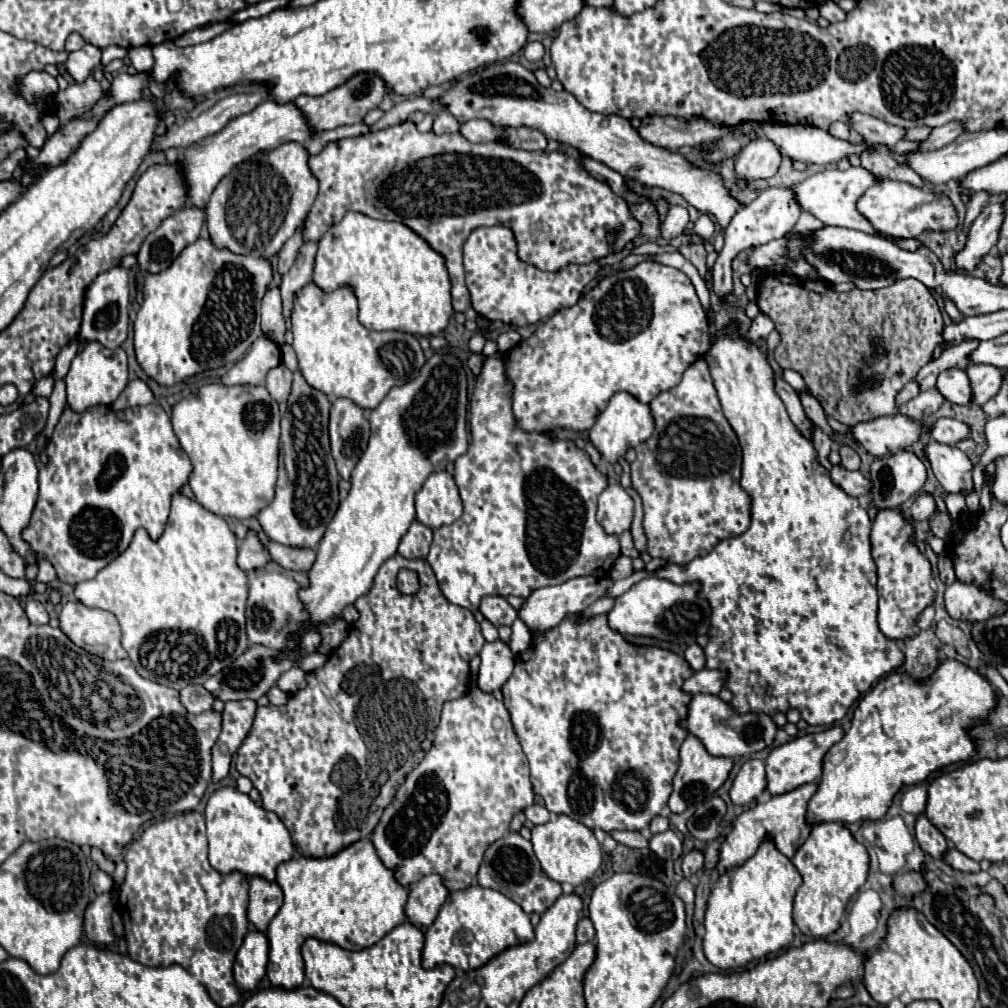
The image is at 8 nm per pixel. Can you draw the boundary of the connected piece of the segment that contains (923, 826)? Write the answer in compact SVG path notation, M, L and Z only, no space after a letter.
M924 815L916 819L916 839L922 851L928 853L932 859L944 859L948 851L948 841Z

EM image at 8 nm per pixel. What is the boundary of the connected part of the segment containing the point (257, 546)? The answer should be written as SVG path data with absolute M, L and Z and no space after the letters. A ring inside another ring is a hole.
M248 529L246 537L240 541L240 547L238 547L238 567L244 571L252 571L256 567L264 567L268 559L270 559L270 553L260 543L258 533Z

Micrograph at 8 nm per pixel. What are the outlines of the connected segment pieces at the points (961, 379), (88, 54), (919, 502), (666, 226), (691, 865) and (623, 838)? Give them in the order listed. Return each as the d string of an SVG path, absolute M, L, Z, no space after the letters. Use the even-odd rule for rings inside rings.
M944 371L944 375L940 375L936 387L952 403L958 403L958 405L972 403L970 379L964 371Z
M86 43L82 49L78 49L78 51L68 55L66 69L74 77L76 83L84 83L86 81L86 77L100 63L100 55L102 55L102 49L96 47L96 45L90 45L90 43Z
M930 493L916 497L914 503L912 503L912 507L910 507L910 515L912 515L914 521L928 519L934 511L936 511L936 501L934 501L934 497Z
M674 205L670 207L666 219L662 221L662 237L664 239L672 239L672 237L678 237L688 225L688 211L680 205Z
M692 849L688 855L684 855L682 859L682 871L684 871L684 877L688 879L690 875L694 875L696 871L700 871L704 865L704 853L698 851L698 849Z
M610 831L608 835L626 847L634 847L634 849L648 847L648 839L638 831Z

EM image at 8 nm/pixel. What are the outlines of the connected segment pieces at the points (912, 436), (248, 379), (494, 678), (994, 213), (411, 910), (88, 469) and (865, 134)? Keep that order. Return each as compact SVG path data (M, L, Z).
M894 415L894 417L880 417L872 423L858 423L852 427L854 437L862 443L862 447L876 455L890 455L898 449L906 449L920 439L926 427L912 417Z
M260 337L260 339L256 339L256 343L248 351L248 355L240 363L236 363L220 379L220 383L224 383L224 385L244 385L244 383L262 385L264 375L276 365L280 365L278 345L268 337Z
M496 639L492 643L484 643L480 651L480 675L478 687L486 693L500 689L514 669L514 655L506 641Z
M992 201L988 203L978 219L972 223L966 239L964 251L956 255L956 265L958 269L964 271L974 271L978 261L990 253L990 249L996 245L1000 227L1004 221L1004 205L1002 201Z
M432 873L420 879L416 885L410 887L410 897L406 903L408 921L420 927L428 927L436 919L448 893L450 891L446 889L442 875Z
M158 403L132 411L116 413L110 405L94 405L76 413L66 407L46 445L48 463L40 467L38 501L30 525L22 531L22 539L30 545L30 553L38 561L48 559L52 563L62 583L76 585L92 579L130 545L138 527L144 527L152 539L158 539L168 521L172 493L180 491L188 481L192 463L182 451L166 411Z
M852 113L848 115L848 127L854 129L858 135L862 135L864 141L868 143L884 143L892 147L896 141L904 137L902 127L892 127L876 117L864 115L864 113Z

